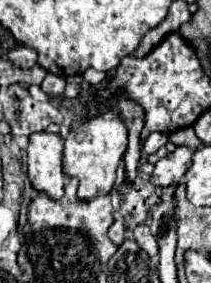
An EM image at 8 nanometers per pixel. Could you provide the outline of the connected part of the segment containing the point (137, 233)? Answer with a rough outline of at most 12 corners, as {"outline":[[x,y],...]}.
{"outline":[[146,224],[132,230],[136,244],[150,256],[158,254],[158,244]]}

